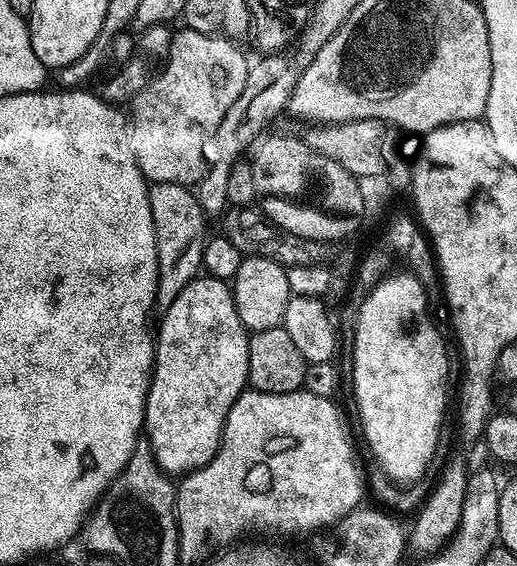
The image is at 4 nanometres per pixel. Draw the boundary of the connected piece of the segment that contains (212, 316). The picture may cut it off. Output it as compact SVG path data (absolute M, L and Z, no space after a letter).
M208 274L198 275L183 288L183 294L179 294L179 298L175 298L175 302L169 308L164 309L161 320L161 329L155 332L155 351L153 353L153 380L149 383L149 393L147 394L147 402L145 403L145 423L143 425L144 435L149 435L147 440L148 447L152 448L153 456L159 462L159 466L164 472L170 474L188 474L194 472L195 469L201 468L204 464L209 464L211 458L215 458L215 454L221 445L221 435L225 429L227 422L227 414L231 410L231 406L246 391L249 383L249 375L247 374L247 346L249 345L250 333L243 326L243 322L237 313L237 307L233 301L233 289L226 281L216 280L215 277Z

